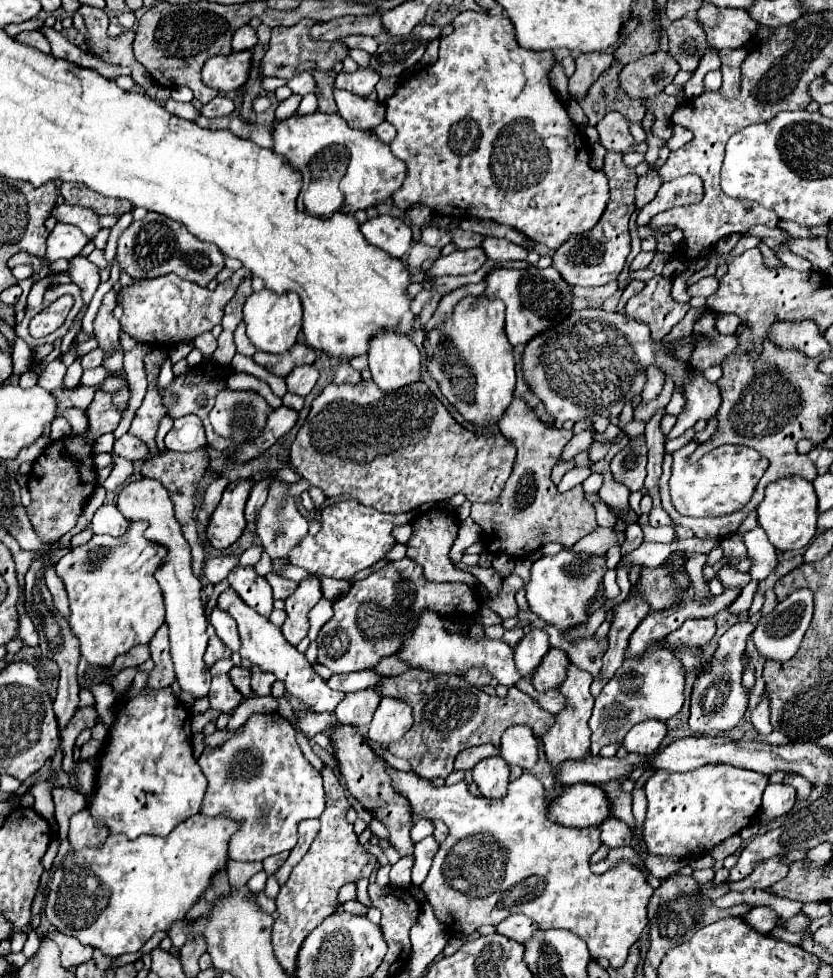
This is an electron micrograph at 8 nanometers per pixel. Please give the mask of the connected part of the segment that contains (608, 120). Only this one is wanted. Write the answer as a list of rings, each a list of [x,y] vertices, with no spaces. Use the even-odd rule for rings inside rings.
[[[617,111],[607,113],[597,125],[599,131],[599,141],[607,151],[617,151],[617,153],[627,153],[635,141],[633,135],[629,133],[629,125],[625,121],[625,117]]]

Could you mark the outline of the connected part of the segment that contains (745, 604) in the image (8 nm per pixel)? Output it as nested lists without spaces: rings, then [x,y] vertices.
[[[753,579],[745,589],[741,589],[741,593],[739,593],[739,597],[733,601],[733,605],[729,607],[731,609],[731,613],[735,613],[735,615],[739,615],[743,621],[747,619],[747,611],[749,611],[749,607],[751,607],[751,601],[753,601],[753,595],[755,595],[755,591],[757,591],[757,581]]]

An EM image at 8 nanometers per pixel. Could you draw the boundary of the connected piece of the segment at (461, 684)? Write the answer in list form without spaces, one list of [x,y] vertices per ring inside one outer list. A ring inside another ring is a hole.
[[[405,671],[397,677],[387,677],[373,691],[381,697],[401,699],[413,707],[413,727],[411,737],[403,737],[397,743],[389,745],[389,751],[411,763],[413,771],[423,779],[445,779],[453,771],[453,761],[457,753],[473,745],[491,743],[495,747],[501,745],[501,735],[507,727],[525,725],[533,729],[533,735],[543,737],[553,725],[553,713],[545,711],[533,697],[511,687],[507,697],[487,695],[477,687],[471,687],[463,677],[441,677],[429,679],[429,675],[421,675],[419,671]]]

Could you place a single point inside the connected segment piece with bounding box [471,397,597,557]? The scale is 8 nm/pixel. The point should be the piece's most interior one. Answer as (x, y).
(531, 512)

